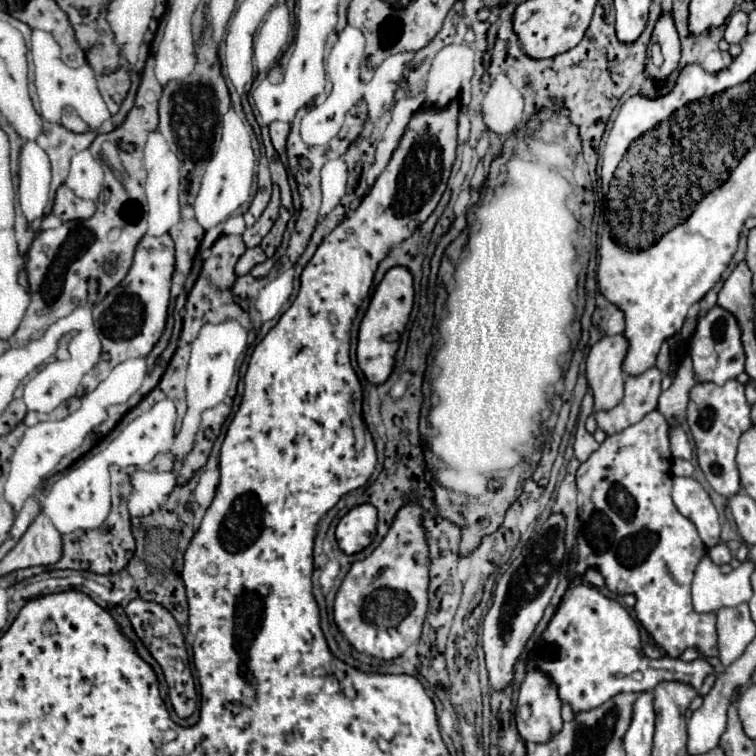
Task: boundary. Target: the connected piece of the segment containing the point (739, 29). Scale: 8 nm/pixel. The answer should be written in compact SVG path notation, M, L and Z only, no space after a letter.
M744 11L732 13L726 21L726 31L724 31L724 39L728 43L740 43L746 37L746 25L748 25L748 15Z

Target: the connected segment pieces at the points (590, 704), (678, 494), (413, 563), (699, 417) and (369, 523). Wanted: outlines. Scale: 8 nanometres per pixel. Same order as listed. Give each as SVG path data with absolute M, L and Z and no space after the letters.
M576 585L566 591L550 623L528 653L526 669L540 669L548 675L558 689L560 701L568 703L574 713L596 709L622 691L650 691L660 681L682 681L700 689L702 681L714 673L706 659L684 663L672 657L646 657L636 620L618 601L604 597L592 585Z
M674 477L672 499L674 499L676 509L696 525L696 529L708 549L720 543L718 511L712 505L704 487L696 479Z
M410 501L398 511L388 535L374 553L352 563L336 593L334 623L358 653L388 661L400 657L420 639L428 609L428 563L422 509L416 501Z
M730 379L724 385L716 383L696 383L690 391L688 407L686 407L686 423L692 431L696 445L696 459L712 489L722 497L732 497L740 491L740 475L736 467L736 449L738 439L748 427L752 427L750 419L752 407L746 401L744 385L736 379Z
M370 503L350 509L336 527L336 539L346 555L360 553L376 537L376 507Z

